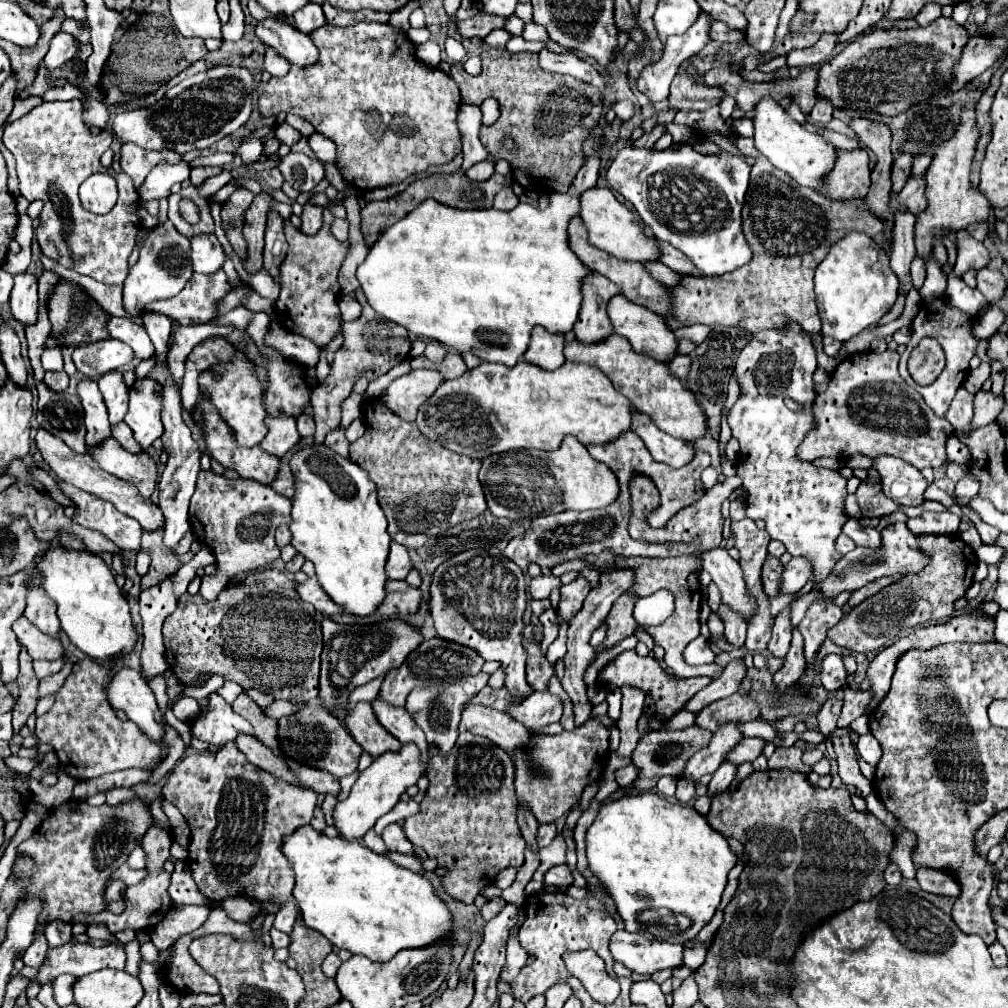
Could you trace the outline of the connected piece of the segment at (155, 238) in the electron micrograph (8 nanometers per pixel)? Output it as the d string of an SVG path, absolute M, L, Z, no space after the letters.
M166 220L156 230L150 232L150 236L146 238L146 242L140 250L138 262L128 272L128 278L124 282L126 312L138 316L140 306L146 306L154 300L176 296L186 286L186 282L192 278L192 274L194 274L194 270L192 270L192 262L190 262L190 240L186 236L182 236Z

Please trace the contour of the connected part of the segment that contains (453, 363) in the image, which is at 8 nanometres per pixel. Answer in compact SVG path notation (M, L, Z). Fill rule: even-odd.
M448 354L442 362L438 362L438 364L434 364L434 362L428 362L426 360L426 368L434 368L434 370L438 370L440 374L444 374L444 378L456 378L456 376L462 376L468 368L466 368L466 364L464 364L464 360L460 358L460 354Z

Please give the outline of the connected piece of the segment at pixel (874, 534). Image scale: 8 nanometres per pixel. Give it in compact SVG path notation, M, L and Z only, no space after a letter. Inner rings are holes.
M856 518L848 520L848 524L842 528L842 532L848 534L858 546L866 546L866 548L880 548L882 546L880 532L874 530L874 528L870 528L870 526L862 528Z

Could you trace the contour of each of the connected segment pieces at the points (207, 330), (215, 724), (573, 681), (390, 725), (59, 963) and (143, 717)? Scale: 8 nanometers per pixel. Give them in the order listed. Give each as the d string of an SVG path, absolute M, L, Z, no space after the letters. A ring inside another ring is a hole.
M202 324L202 326L180 326L174 336L172 336L172 348L168 354L168 368L178 386L182 386L182 376L184 376L184 360L190 354L190 350L212 336L222 336L226 338L232 334L232 326L214 326L214 324Z
M210 694L210 702L204 712L206 718L196 720L192 726L192 738L214 746L224 746L226 742L234 742L238 734L254 734L252 724L238 716L218 694Z
M616 570L616 572L602 572L600 580L598 580L598 586L590 590L590 594L584 600L582 610L578 612L578 616L572 618L572 622L568 626L568 640L566 640L568 652L564 656L566 672L564 672L564 678L562 678L562 688L566 690L566 694L572 700L574 724L576 726L584 724L590 718L590 710L592 710L592 704L588 704L588 698L586 698L586 684L584 684L584 672L590 666L590 662L594 660L594 648L588 644L588 640L590 640L592 632L600 626L600 620L608 614L608 608L610 608L610 604L614 604L616 596L620 596L622 592L628 590L628 584L632 584L632 572L620 572L620 570Z
M380 698L372 702L376 718L380 724L402 744L416 744L420 748L420 762L428 762L428 742L424 740L424 732L420 726L408 716L404 708L392 708L390 704L380 704Z
M68 942L60 948L48 950L48 956L44 960L44 968L38 970L38 982L44 984L58 974L72 974L72 976L86 976L90 972L102 970L102 968L116 968L124 970L126 966L126 952L118 944L110 946L90 946L80 942Z
M122 668L120 672L116 672L112 682L108 684L106 694L112 708L124 710L128 720L132 720L142 734L146 734L152 742L164 744L166 728L162 712L158 710L154 692L138 670Z

